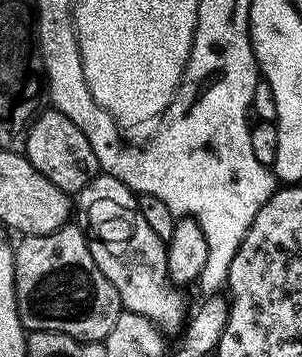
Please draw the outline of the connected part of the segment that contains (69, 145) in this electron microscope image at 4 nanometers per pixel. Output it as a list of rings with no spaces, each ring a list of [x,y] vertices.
[[[54,110],[41,112],[32,119],[25,133],[26,158],[36,170],[45,174],[45,178],[49,178],[49,182],[53,182],[53,186],[68,194],[78,194],[87,187],[90,180],[100,175],[97,154],[93,154],[89,138],[85,138],[81,129],[65,114]]]

